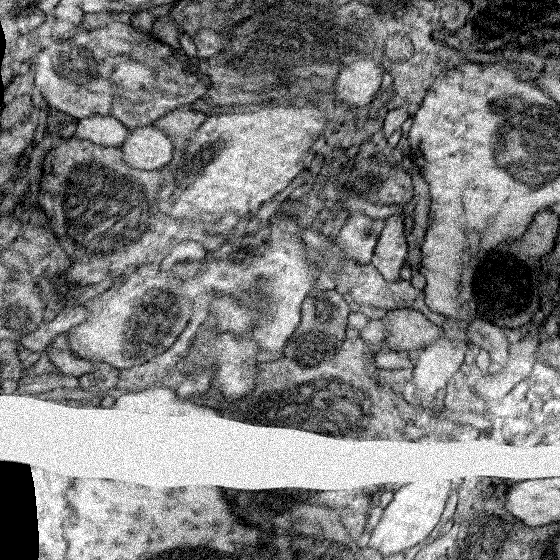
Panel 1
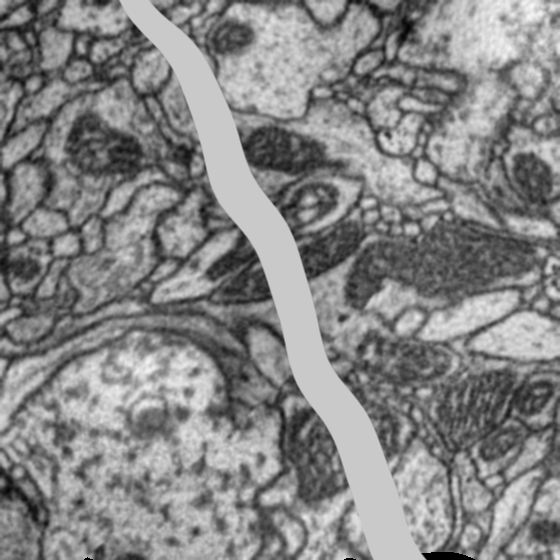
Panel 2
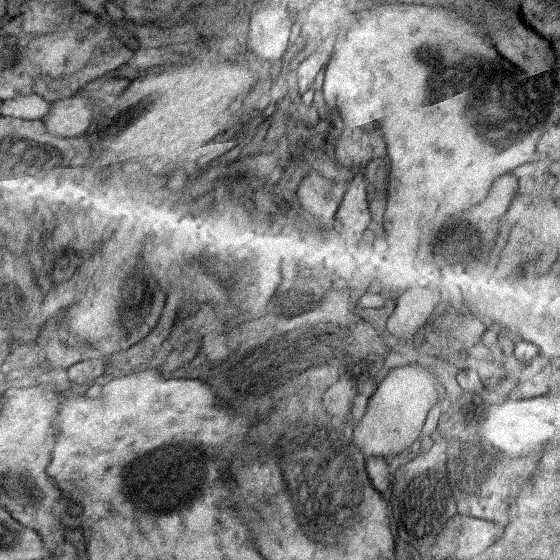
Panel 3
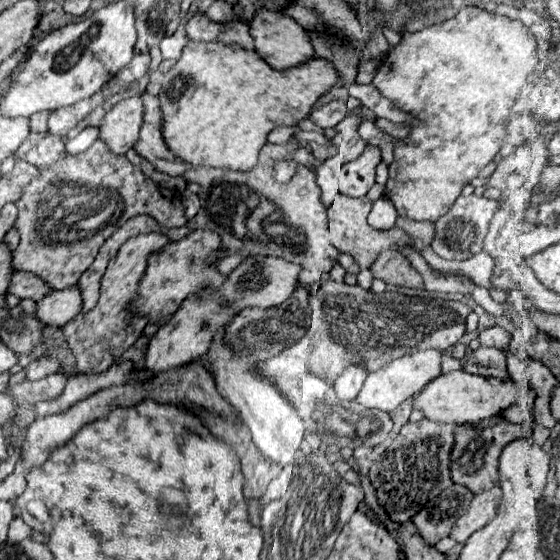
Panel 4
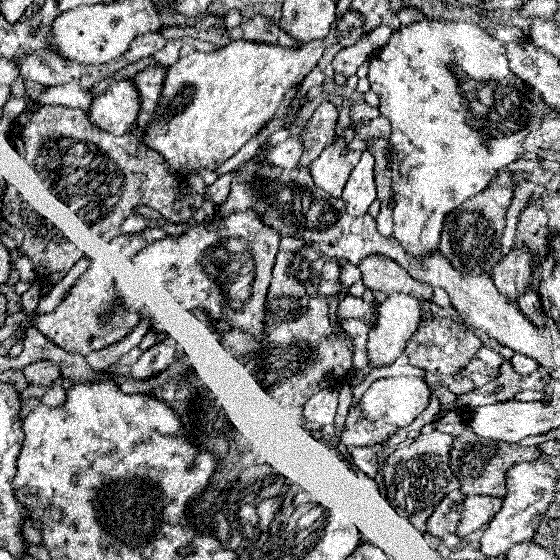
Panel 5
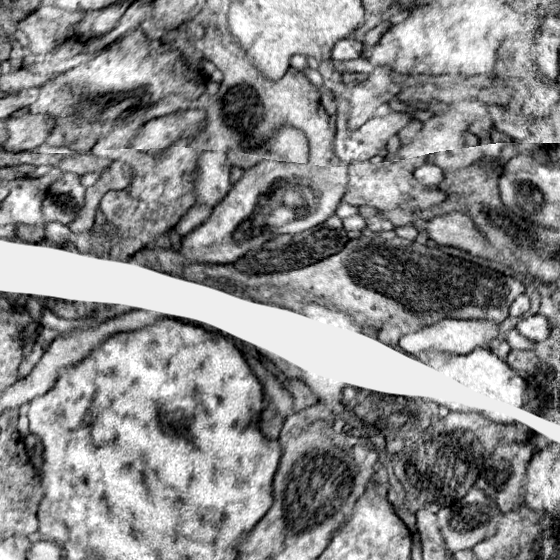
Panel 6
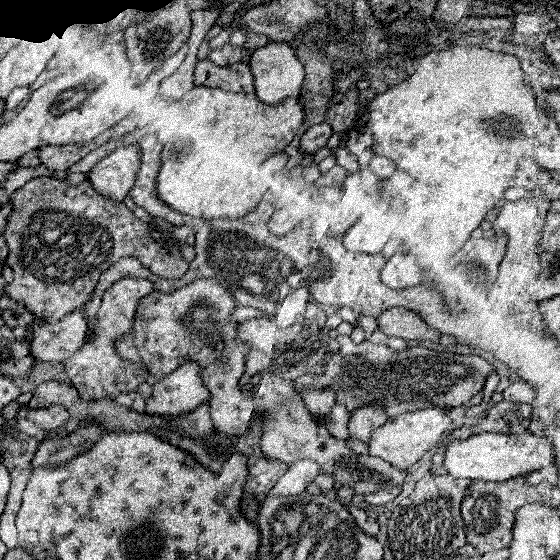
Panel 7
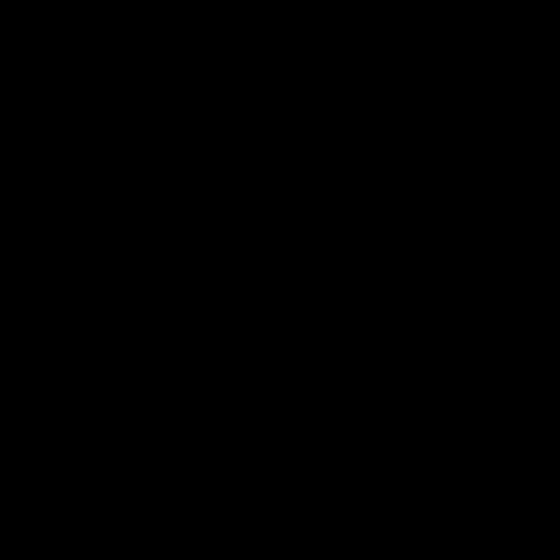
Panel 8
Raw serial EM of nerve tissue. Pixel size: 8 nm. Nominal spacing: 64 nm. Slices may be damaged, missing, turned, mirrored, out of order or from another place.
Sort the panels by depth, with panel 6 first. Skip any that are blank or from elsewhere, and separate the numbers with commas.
6, 2, 4, 7, 5, 3, 1

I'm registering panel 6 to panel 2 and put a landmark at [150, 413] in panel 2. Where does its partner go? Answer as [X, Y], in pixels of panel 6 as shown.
[178, 413]

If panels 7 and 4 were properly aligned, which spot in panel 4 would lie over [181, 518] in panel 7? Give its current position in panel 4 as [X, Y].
[200, 505]

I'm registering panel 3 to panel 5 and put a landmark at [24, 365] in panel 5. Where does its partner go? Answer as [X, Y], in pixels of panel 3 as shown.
[67, 367]

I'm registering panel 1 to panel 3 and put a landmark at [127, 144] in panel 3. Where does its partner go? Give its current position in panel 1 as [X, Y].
[213, 178]

